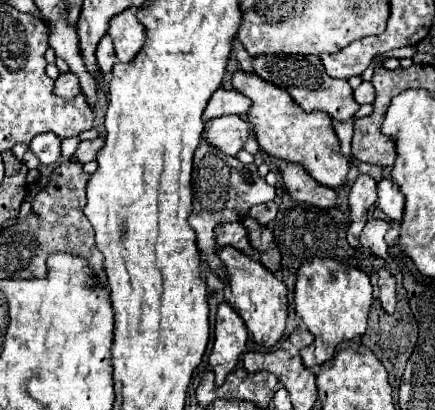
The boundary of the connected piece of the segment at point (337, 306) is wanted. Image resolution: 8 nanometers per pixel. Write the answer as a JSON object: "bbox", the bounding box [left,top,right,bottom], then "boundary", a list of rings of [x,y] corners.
{"bbox":[294,256,372,368],"boundary":[[[312,256],[310,260],[306,260],[296,274],[296,288],[294,288],[296,314],[304,320],[306,328],[314,336],[314,342],[302,348],[304,366],[312,368],[330,360],[340,342],[362,336],[366,330],[370,306],[372,306],[372,284],[366,272],[354,266],[346,266],[332,258]]]}

